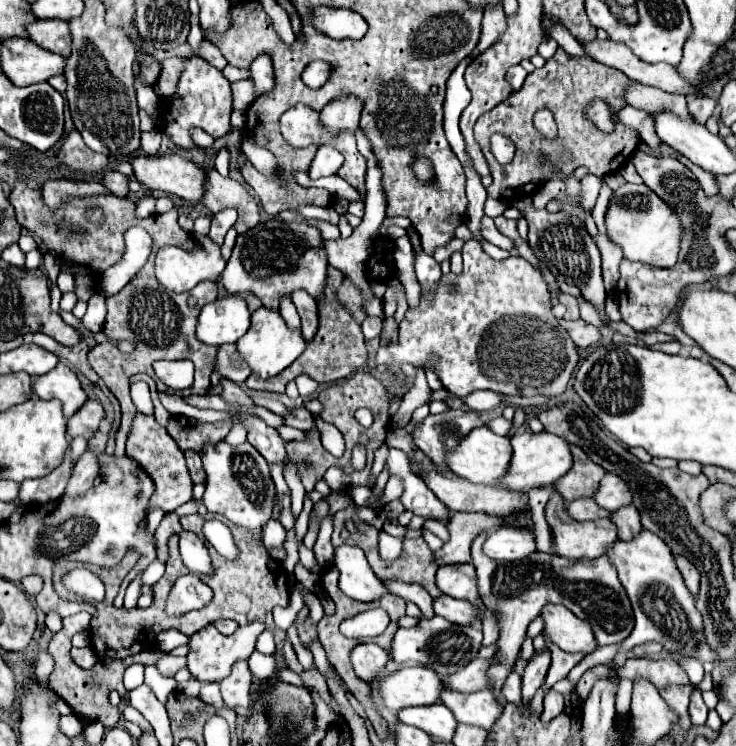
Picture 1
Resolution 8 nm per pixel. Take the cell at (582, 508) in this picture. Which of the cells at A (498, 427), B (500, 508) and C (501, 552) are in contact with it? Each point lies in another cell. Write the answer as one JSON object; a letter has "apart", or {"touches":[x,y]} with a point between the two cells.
{"A":"apart","B":"apart","C":"apart"}

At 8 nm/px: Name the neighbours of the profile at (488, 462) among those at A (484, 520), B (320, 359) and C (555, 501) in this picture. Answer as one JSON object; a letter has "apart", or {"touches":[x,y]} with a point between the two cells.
{"A":"apart","B":"apart","C":"apart"}

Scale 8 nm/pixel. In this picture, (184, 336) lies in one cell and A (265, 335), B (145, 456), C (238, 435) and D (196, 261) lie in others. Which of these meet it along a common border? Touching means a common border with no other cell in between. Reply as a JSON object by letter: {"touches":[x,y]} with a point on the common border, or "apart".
{"A":"apart","B":{"touches":[128,433]},"C":"apart","D":{"touches":[176,291]}}

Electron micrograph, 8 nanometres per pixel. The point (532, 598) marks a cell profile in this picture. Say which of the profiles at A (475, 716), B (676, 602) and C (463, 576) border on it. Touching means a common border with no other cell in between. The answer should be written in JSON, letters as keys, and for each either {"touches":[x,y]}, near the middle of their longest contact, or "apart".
{"A":{"touches":[495,697]},"B":{"touches":[625,593]},"C":{"touches":[477,584]}}

